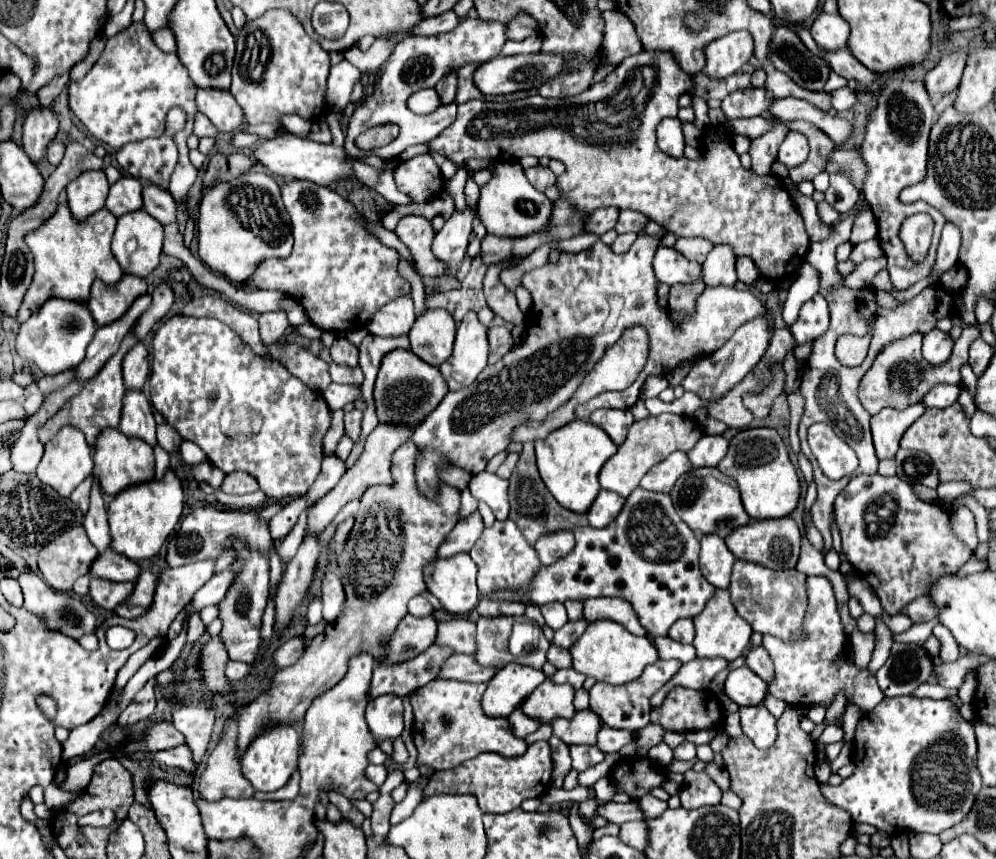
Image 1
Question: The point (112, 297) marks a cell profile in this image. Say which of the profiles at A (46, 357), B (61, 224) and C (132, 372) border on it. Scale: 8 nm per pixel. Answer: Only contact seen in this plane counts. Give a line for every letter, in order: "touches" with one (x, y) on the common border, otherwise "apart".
A: touches (91, 314)
B: touches (103, 282)
C: apart

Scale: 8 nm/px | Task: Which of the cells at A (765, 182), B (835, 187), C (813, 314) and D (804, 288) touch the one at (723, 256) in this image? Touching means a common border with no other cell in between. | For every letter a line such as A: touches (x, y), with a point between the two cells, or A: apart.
A: touches (729, 246)
B: apart
C: apart
D: apart

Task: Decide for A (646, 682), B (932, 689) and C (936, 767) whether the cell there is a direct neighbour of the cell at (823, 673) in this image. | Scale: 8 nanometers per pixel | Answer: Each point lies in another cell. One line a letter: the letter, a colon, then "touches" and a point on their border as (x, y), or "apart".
A: apart
B: apart
C: touches (873, 707)

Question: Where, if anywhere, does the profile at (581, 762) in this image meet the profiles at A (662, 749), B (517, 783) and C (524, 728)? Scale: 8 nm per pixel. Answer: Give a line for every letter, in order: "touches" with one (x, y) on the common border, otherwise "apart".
A: apart
B: apart
C: apart

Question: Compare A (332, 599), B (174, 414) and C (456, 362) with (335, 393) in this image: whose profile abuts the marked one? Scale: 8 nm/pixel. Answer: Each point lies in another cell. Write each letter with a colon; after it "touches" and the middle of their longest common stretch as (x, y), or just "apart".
A: apart
B: touches (325, 401)
C: apart

